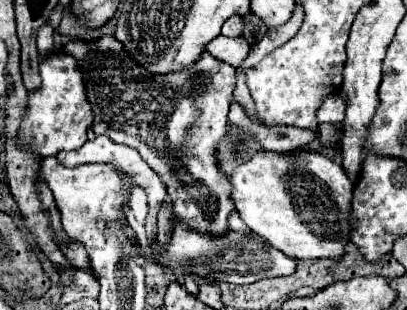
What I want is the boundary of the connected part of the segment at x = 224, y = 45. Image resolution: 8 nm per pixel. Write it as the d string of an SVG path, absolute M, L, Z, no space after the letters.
M223 35L215 37L211 41L211 45L207 47L207 51L213 57L217 57L233 67L239 67L245 61L249 49L251 49L251 45L245 41L245 37L223 37Z

